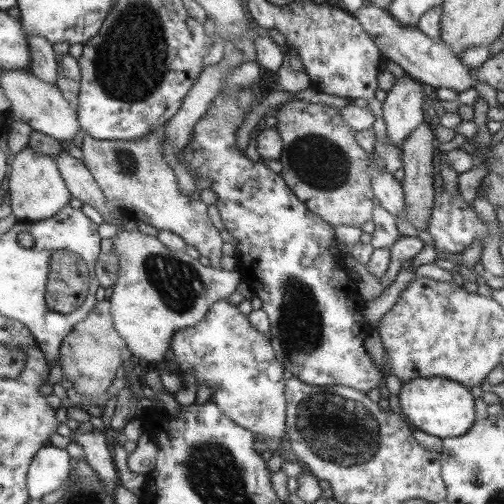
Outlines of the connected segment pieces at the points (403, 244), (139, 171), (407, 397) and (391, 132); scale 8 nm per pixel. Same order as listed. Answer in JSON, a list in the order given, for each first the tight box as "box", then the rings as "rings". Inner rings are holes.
[{"box":[379,236,426,289],"rings":[[[399,236],[395,242],[389,243],[389,250],[391,251],[389,257],[389,264],[383,276],[379,279],[381,286],[386,289],[397,276],[398,269],[401,269],[401,263],[404,260],[412,259],[415,254],[426,246],[418,237],[415,236]]]},{"box":[81,126,222,268],"rings":[[[159,126],[153,132],[136,140],[94,140],[85,135],[81,142],[83,164],[94,182],[116,210],[127,218],[141,220],[157,229],[179,236],[187,245],[195,247],[199,256],[209,260],[209,266],[221,268],[222,240],[209,215],[207,205],[202,201],[193,201],[188,195],[181,195],[173,170],[164,160],[162,143],[164,128]]]},{"box":[397,378,476,439],"rings":[[[443,378],[414,379],[401,384],[397,394],[401,415],[417,430],[440,439],[461,436],[476,420],[473,396],[467,387]]]},{"box":[381,72,426,147],"rings":[[[407,72],[402,77],[395,77],[381,110],[389,145],[399,147],[415,128],[426,123],[424,95],[425,87]]]}]

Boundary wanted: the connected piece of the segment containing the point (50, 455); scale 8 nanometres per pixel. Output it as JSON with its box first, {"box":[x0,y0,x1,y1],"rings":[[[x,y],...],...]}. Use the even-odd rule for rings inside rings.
{"box":[28,445,71,500],"rings":[[[53,445],[41,447],[28,467],[29,498],[41,500],[44,494],[57,490],[69,476],[71,462],[65,449]]]}

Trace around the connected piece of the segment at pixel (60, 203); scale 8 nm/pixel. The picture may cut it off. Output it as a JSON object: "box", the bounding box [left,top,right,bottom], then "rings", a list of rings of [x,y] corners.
{"box":[7,146,72,221],"rings":[[[28,146],[12,156],[10,160],[12,172],[9,172],[7,188],[9,194],[9,205],[13,216],[18,221],[45,220],[53,216],[58,210],[61,210],[69,202],[72,196],[69,189],[61,179],[57,171],[54,160],[51,157],[41,155],[29,149]]]}

